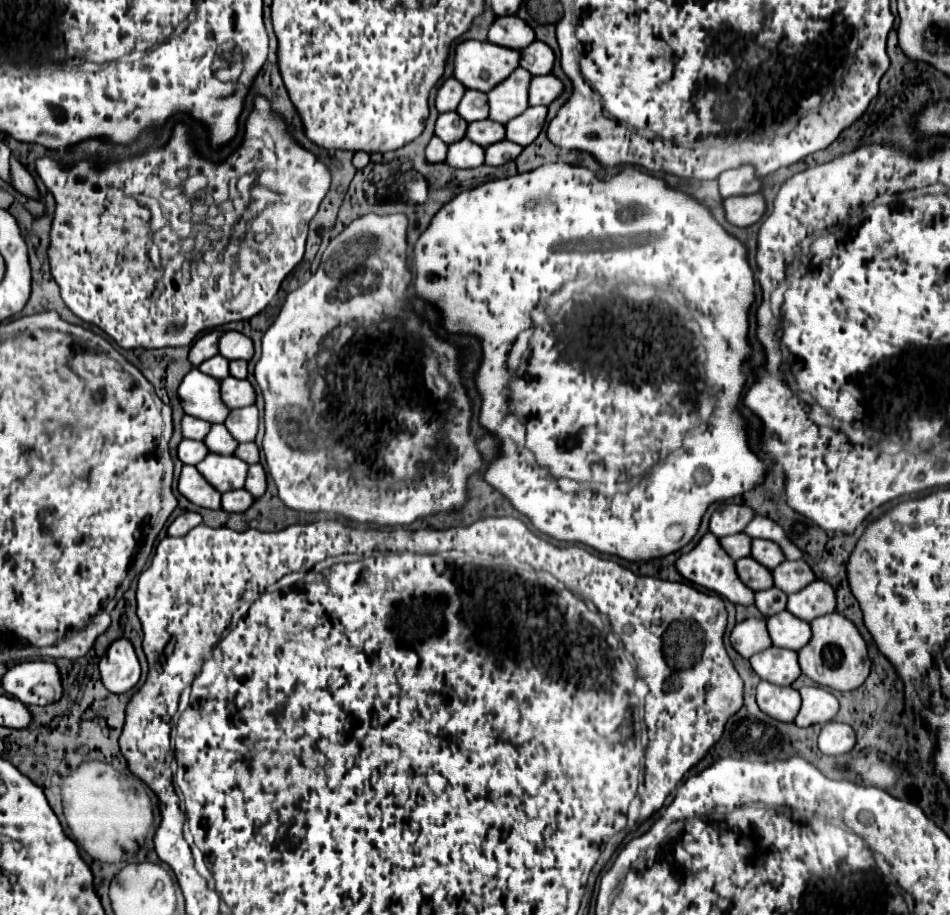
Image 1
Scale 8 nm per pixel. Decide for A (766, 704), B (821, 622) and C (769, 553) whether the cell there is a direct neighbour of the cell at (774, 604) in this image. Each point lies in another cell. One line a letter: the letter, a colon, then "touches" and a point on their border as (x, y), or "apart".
A: apart
B: apart
C: apart

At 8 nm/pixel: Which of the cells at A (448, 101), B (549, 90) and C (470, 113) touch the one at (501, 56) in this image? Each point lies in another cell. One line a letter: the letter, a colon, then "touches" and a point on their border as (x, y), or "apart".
A: touches (460, 82)
B: apart
C: touches (477, 90)

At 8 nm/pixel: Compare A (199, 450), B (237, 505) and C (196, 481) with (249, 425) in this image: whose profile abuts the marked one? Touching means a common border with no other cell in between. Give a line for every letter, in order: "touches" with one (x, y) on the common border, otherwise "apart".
A: apart
B: apart
C: apart

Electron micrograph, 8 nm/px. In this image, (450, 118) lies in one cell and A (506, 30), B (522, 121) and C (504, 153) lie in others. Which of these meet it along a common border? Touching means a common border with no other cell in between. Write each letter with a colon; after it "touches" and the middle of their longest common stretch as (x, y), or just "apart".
A: apart
B: apart
C: apart

